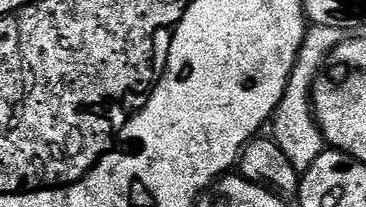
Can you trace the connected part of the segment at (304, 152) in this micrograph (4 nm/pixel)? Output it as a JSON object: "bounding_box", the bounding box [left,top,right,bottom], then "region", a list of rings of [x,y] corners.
{"bounding_box":[269,26,344,172],"region":[[[312,26],[307,32],[305,41],[299,50],[297,61],[293,65],[293,73],[289,77],[289,85],[277,105],[273,118],[269,123],[269,131],[273,136],[275,144],[293,161],[293,169],[305,172],[317,157],[325,149],[325,140],[323,137],[323,128],[319,126],[319,121],[315,113],[315,104],[313,102],[313,88],[316,79],[321,72],[328,66],[327,58],[336,54],[340,43],[344,42],[344,32],[338,27],[316,27]]]}

